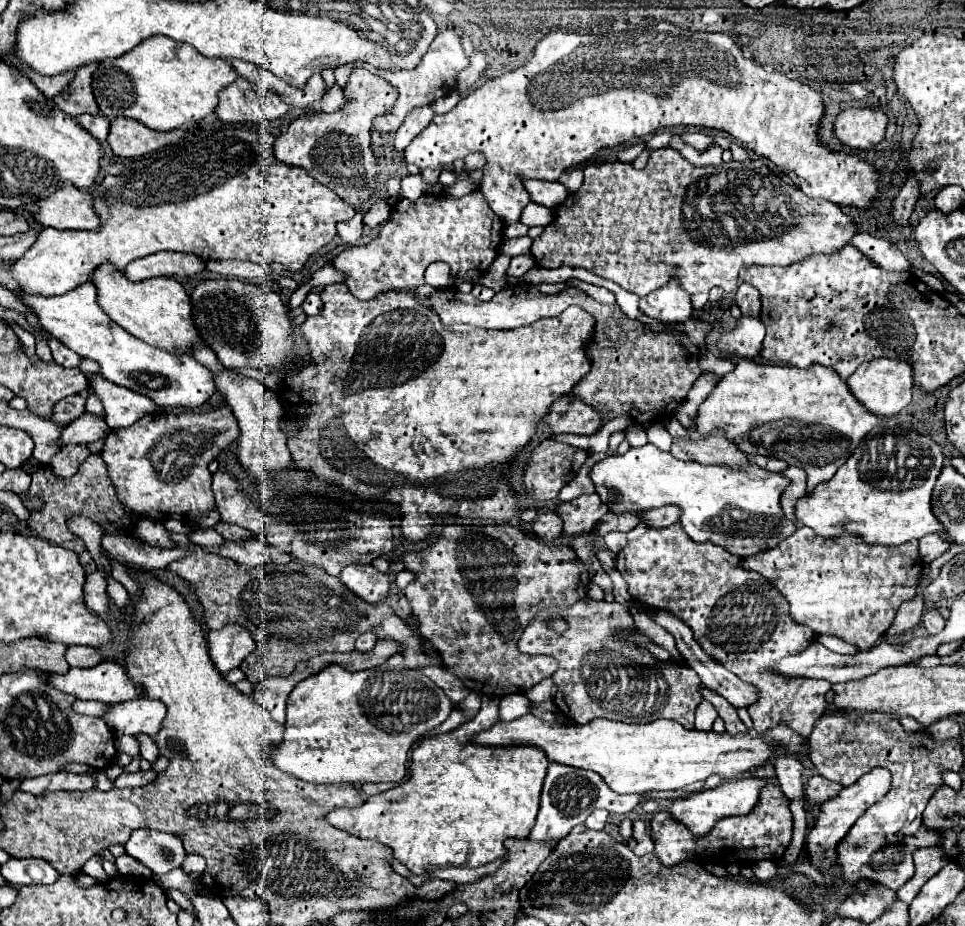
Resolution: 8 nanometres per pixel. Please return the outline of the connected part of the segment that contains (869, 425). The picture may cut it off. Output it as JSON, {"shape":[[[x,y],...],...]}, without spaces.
{"shape":[[[740,360],[732,372],[728,372],[716,388],[710,392],[706,402],[698,410],[696,426],[700,434],[708,434],[714,428],[724,428],[726,438],[734,442],[742,452],[764,454],[780,458],[786,464],[798,466],[808,474],[808,490],[816,484],[830,480],[836,470],[850,458],[864,436],[878,426],[886,426],[888,418],[876,416],[850,392],[844,378],[840,378],[834,368],[812,364],[810,368],[776,366],[776,364],[756,364],[752,360]]]}

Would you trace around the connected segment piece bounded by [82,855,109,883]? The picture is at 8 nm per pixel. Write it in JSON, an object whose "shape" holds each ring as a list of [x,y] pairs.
{"shape":[[[95,855],[90,858],[82,867],[82,872],[94,878],[97,882],[105,883],[109,880],[101,864],[101,857]]]}

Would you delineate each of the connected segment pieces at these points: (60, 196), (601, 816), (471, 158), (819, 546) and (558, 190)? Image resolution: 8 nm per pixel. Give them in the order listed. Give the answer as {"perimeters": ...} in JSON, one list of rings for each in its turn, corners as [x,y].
{"perimeters":[[[[76,186],[56,190],[50,198],[40,200],[38,206],[40,210],[34,218],[42,226],[52,226],[56,230],[94,230],[100,226],[94,198],[90,198],[88,190]]],[[[594,810],[594,812],[585,820],[584,824],[590,830],[601,831],[605,827],[608,815],[609,813],[606,810]]],[[[472,153],[464,159],[464,170],[472,172],[475,168],[482,168],[486,164],[486,159],[482,154]]],[[[806,526],[782,540],[782,544],[772,548],[772,552],[744,558],[742,566],[760,572],[780,590],[780,594],[788,600],[790,616],[796,622],[810,626],[818,634],[836,636],[858,650],[870,650],[884,636],[898,612],[898,606],[916,594],[916,586],[922,578],[918,540],[906,542],[902,546],[866,546],[864,542],[856,542],[852,534],[842,534],[834,538],[834,542],[826,542]]],[[[526,180],[524,182],[532,202],[554,208],[568,196],[568,190],[560,182],[548,182],[548,180]]]]}

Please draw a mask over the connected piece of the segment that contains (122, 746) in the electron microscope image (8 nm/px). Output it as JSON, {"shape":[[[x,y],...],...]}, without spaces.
{"shape":[[[120,736],[118,738],[118,750],[124,752],[124,754],[128,754],[128,756],[132,756],[132,758],[140,754],[138,752],[138,742],[136,742],[134,736]]]}

